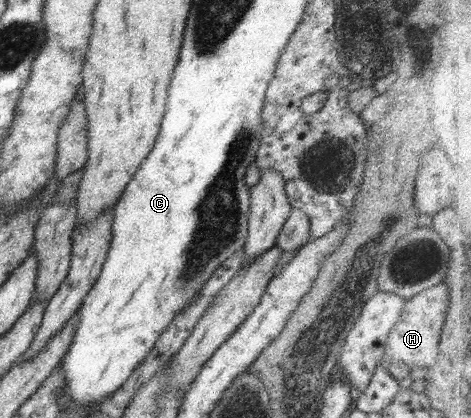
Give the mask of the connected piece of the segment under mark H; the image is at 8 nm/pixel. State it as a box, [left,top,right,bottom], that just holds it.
[379,281,454,368]

